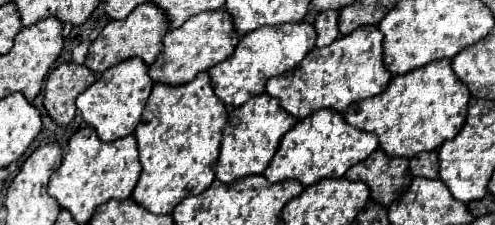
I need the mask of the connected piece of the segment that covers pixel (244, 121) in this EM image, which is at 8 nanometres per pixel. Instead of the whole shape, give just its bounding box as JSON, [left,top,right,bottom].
[217,92,297,184]

